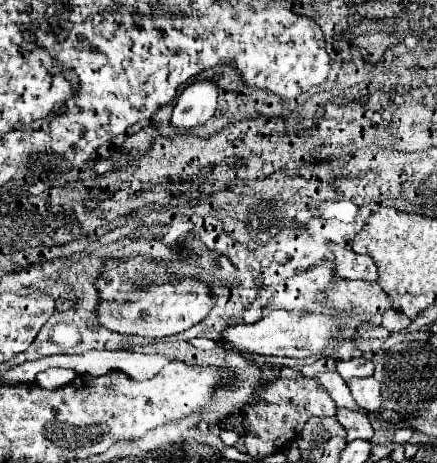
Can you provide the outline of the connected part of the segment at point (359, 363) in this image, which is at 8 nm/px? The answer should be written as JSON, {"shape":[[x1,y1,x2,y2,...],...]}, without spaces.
{"shape":[[365,357,359,359,347,359,347,361,337,361,335,371,345,379,355,379,355,377,371,377,373,375,373,363]]}

